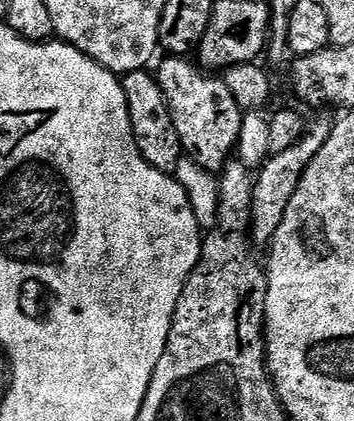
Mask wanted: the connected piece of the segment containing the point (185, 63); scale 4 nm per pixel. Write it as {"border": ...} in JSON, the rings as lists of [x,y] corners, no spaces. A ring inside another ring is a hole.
{"border":[[[165,57],[161,64],[160,62],[156,64],[158,67],[155,67],[155,74],[163,89],[163,97],[167,97],[169,102],[171,121],[175,121],[175,133],[179,133],[182,152],[203,169],[220,173],[236,152],[243,125],[243,109],[236,103],[224,78],[205,79],[206,72],[196,62],[193,62],[194,64],[189,62],[193,61],[185,57]]]}

